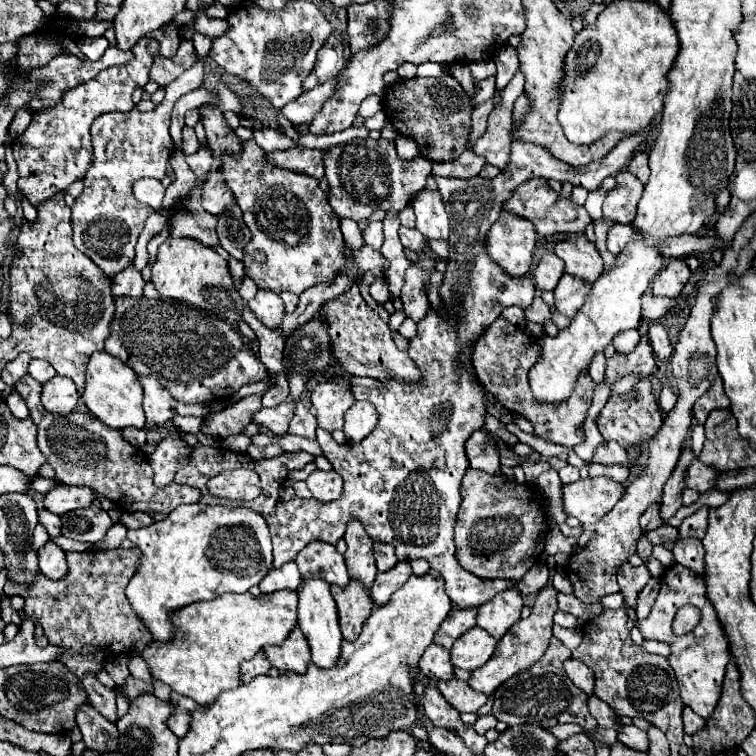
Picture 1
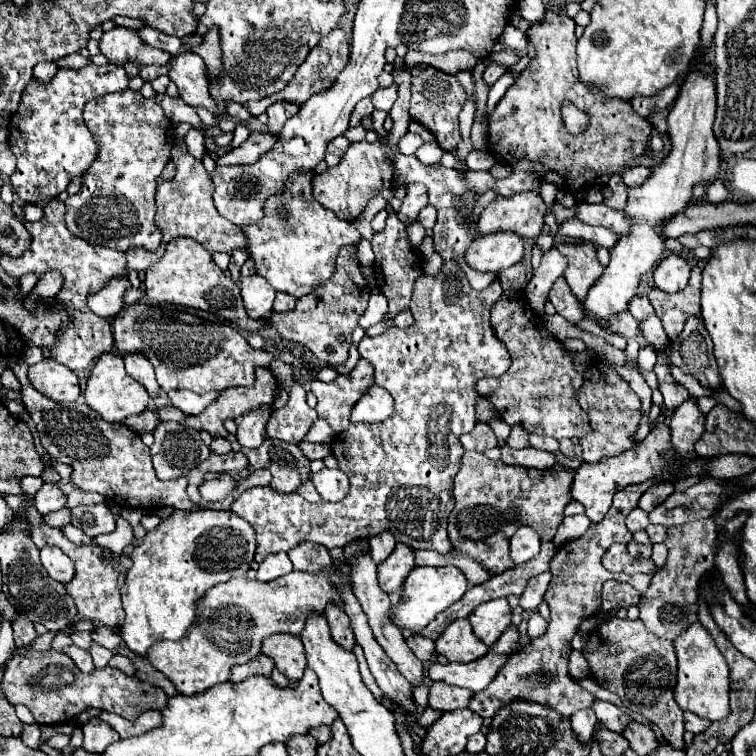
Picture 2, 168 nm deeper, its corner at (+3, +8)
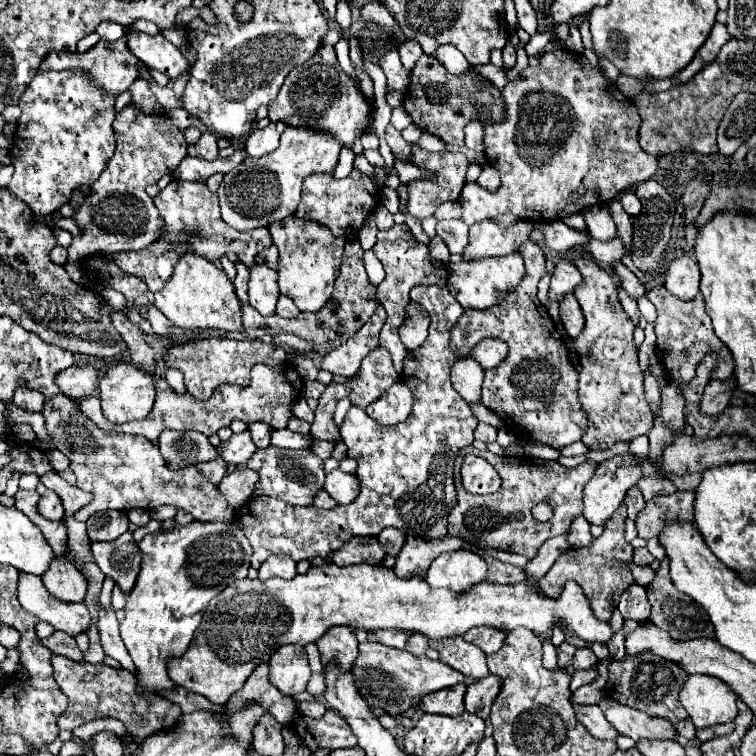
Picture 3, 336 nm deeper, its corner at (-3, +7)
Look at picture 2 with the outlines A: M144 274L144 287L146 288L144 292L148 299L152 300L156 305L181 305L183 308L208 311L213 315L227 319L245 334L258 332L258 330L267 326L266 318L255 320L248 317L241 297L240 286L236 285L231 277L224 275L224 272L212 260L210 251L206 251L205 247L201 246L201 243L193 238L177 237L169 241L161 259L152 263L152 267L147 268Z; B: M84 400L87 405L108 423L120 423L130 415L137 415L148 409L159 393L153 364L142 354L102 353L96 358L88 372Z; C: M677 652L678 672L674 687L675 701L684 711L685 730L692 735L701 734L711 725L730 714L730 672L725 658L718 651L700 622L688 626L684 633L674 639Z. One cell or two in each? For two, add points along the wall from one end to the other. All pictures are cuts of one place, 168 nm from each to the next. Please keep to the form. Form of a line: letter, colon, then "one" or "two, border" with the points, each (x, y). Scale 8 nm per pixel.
A: one
B: two, border (121, 355), (126, 372), (147, 391), (151, 400)
C: two, border (684, 711), (688, 710), (712, 721)

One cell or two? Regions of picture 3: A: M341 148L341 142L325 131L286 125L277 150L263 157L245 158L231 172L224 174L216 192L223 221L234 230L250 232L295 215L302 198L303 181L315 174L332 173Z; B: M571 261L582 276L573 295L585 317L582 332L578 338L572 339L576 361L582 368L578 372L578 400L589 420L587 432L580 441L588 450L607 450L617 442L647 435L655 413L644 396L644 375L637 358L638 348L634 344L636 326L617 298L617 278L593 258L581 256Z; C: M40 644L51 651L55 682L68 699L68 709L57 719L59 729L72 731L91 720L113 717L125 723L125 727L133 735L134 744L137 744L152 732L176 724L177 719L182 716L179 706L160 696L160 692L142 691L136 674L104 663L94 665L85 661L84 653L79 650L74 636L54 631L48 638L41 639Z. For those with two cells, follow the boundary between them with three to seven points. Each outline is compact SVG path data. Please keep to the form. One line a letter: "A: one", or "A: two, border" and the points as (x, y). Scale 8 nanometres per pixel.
A: one
B: one
C: two, border (52, 655), (59, 654), (75, 661), (85, 661)

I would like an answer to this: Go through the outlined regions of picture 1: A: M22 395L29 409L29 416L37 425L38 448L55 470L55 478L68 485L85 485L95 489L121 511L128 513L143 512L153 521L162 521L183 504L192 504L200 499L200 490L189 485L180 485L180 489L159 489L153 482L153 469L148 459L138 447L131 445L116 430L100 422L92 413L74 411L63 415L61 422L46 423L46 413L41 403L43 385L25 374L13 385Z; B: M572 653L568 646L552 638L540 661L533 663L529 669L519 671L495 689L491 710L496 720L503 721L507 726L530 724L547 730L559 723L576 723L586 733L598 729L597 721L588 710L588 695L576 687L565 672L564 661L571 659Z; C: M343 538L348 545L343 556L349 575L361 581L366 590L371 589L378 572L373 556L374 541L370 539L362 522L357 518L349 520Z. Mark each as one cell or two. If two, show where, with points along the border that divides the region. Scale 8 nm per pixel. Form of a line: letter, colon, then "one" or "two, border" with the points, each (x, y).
A: one
B: one
C: one

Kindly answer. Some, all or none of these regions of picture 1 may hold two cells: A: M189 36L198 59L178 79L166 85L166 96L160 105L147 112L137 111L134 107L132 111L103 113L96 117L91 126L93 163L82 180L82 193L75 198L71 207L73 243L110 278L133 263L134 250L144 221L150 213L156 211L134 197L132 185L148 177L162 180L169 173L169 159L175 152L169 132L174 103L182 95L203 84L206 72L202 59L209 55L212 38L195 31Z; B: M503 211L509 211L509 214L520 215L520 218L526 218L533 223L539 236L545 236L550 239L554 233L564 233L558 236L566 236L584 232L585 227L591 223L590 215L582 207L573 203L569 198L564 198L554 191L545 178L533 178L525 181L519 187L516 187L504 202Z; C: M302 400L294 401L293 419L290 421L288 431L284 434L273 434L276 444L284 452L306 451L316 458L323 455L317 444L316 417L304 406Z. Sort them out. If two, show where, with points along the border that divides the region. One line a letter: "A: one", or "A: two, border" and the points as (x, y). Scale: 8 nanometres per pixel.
A: one
B: one
C: two, border (286, 432), (300, 434), (316, 442)

